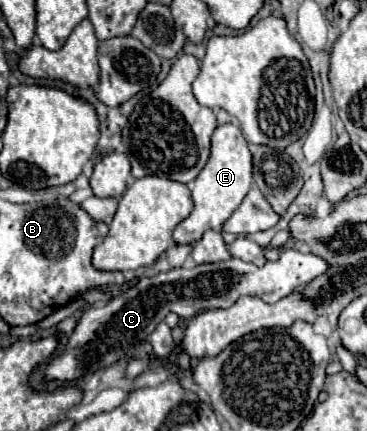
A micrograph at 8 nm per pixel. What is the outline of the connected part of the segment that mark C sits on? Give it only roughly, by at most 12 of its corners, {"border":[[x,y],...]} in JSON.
{"border":[[283,249],[141,277],[77,319],[47,383],[121,359],[169,311],[183,319],[253,295],[273,305],[327,263]]}

